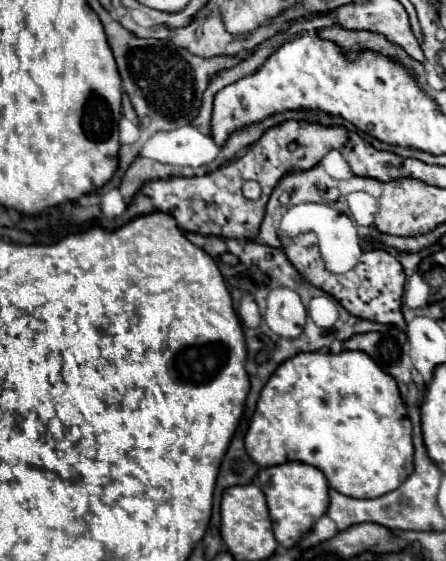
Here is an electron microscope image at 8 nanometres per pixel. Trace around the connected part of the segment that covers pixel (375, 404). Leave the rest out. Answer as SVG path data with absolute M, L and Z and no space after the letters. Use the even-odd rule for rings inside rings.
M312 351L298 353L282 361L260 391L244 443L246 453L260 467L302 461L318 467L332 489L358 499L386 495L400 487L400 471L402 481L414 471L412 423L404 401L398 395L398 383L392 375L386 375L386 371L382 371L382 367L378 367L378 363L374 363L374 359L370 359L370 355L364 351Z

